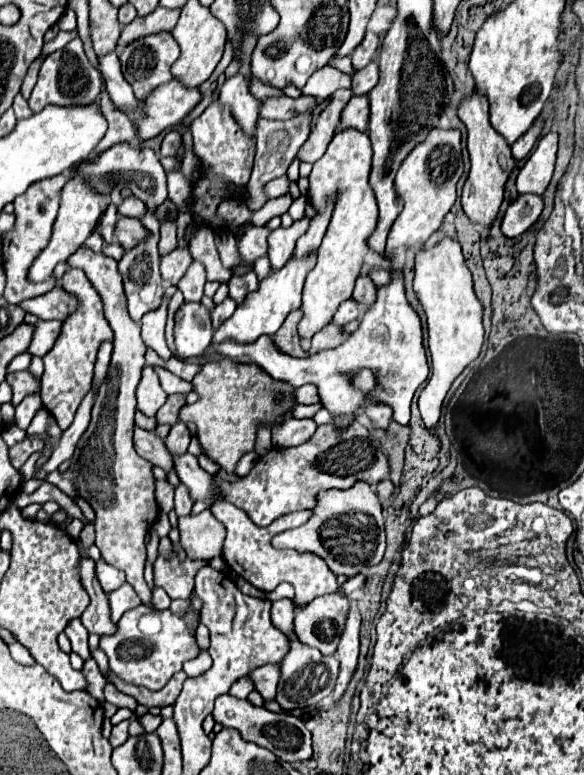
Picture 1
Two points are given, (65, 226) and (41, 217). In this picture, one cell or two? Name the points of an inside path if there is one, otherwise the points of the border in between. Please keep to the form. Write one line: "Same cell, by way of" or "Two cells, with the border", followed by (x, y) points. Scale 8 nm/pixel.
Two cells, with the border (53, 275), (40, 283), (32, 282), (28, 278), (29, 269), (32, 267), (33, 261), (49, 244), (59, 212), (61, 193), (68, 178)

